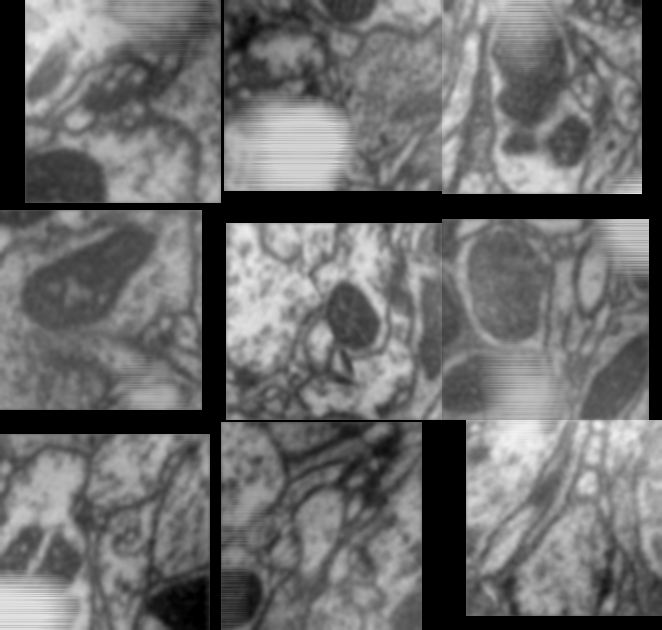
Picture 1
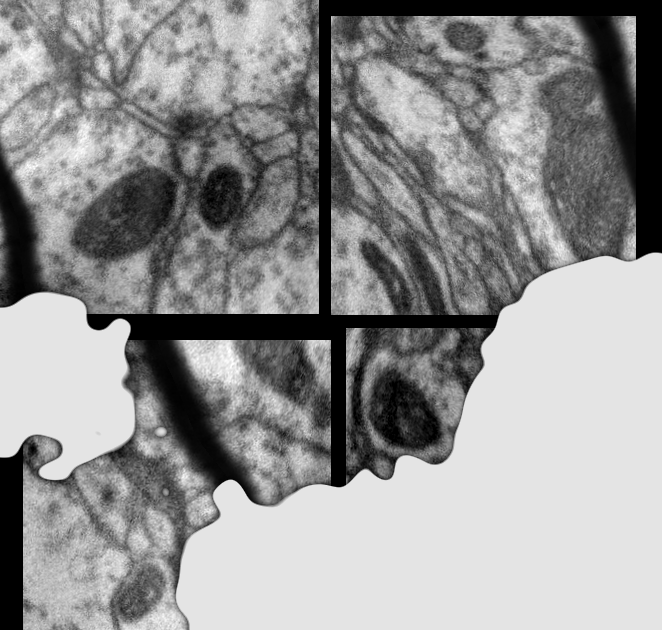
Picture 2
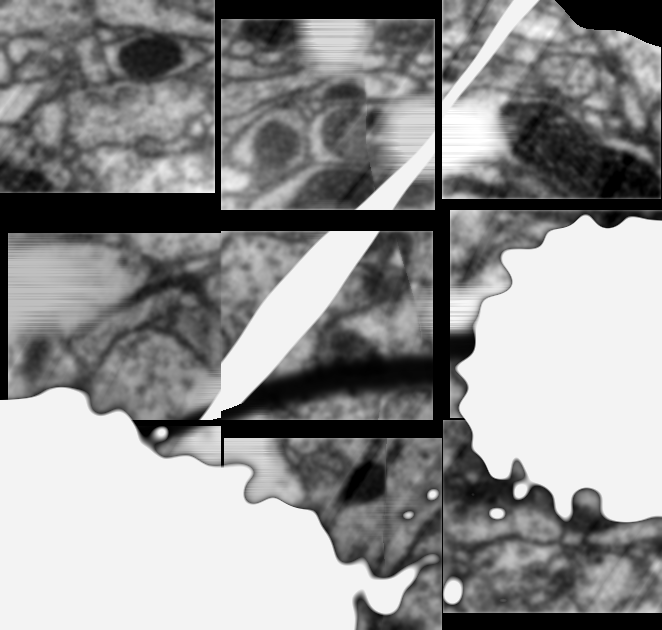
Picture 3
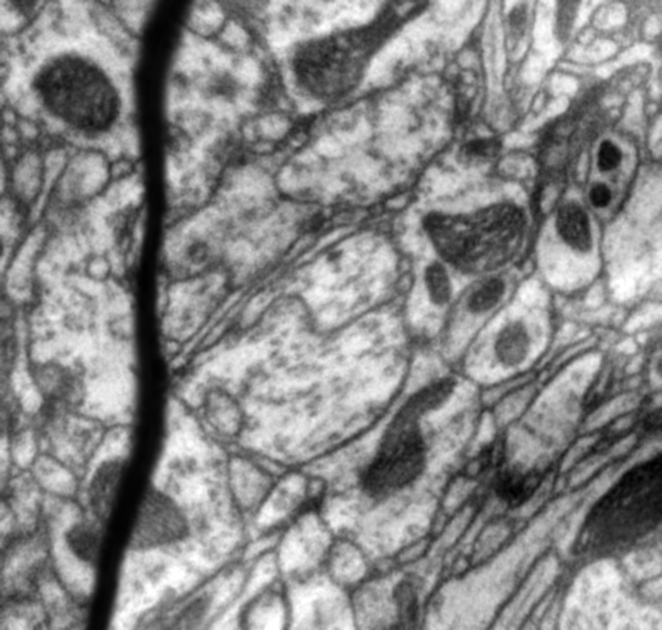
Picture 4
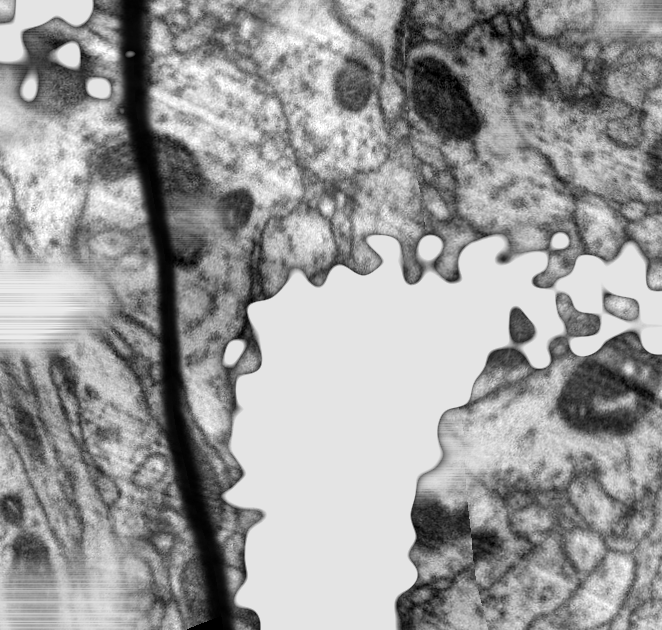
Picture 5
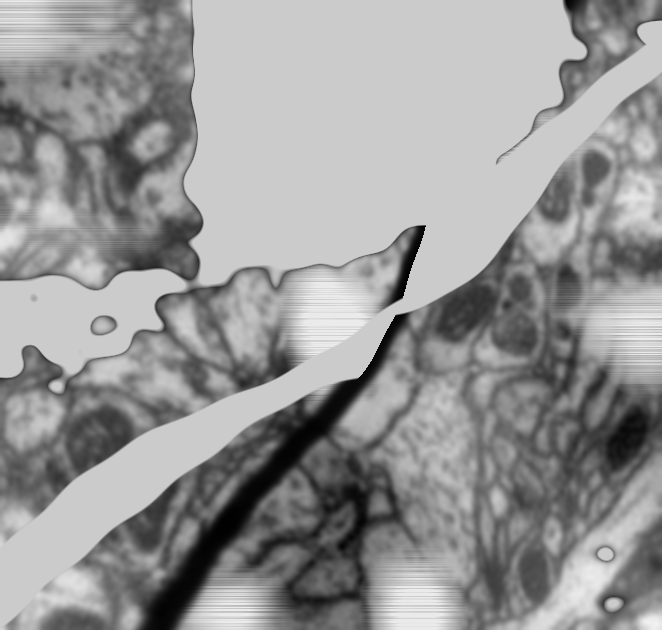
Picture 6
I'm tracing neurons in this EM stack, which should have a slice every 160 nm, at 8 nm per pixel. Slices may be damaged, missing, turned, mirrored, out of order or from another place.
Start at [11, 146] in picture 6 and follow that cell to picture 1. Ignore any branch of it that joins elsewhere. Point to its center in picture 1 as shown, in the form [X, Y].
[29, 135]

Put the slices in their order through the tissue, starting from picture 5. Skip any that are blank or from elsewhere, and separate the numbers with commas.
5, 2, 4, 6, 3, 1

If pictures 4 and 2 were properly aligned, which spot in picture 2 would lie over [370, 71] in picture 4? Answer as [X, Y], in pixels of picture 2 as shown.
[290, 425]

